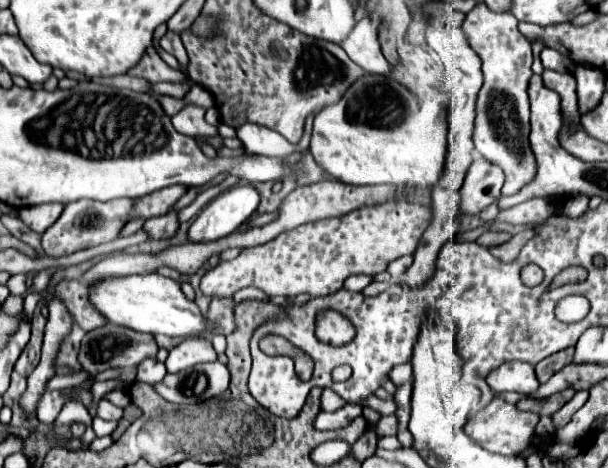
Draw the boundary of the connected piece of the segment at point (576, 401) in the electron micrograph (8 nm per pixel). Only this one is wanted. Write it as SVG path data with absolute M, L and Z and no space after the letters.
M578 391L560 411L556 411L556 413L552 415L554 427L564 427L566 423L570 423L572 415L586 403L586 399L588 399L588 391Z

